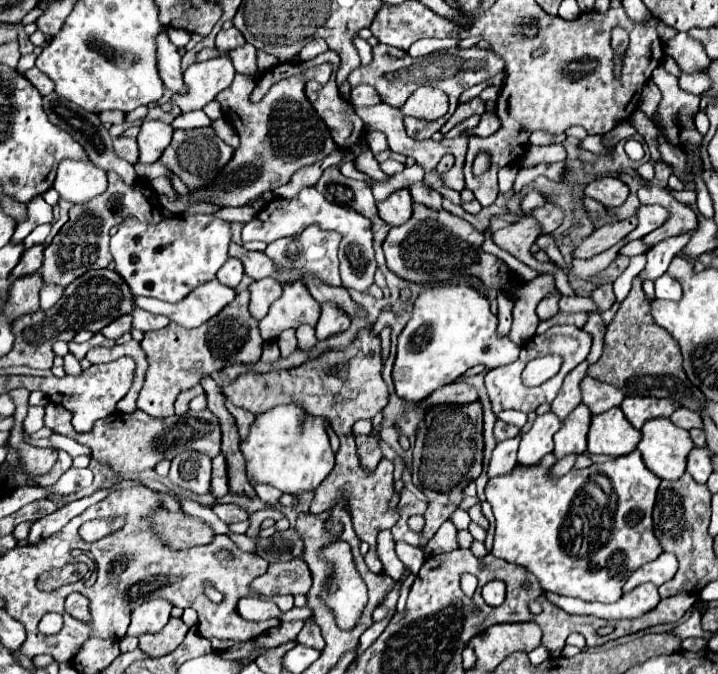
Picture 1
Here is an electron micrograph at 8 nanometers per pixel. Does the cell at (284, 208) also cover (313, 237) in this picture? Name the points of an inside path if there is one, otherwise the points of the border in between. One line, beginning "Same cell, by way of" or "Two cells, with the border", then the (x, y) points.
Two cells, with the border (268, 244), (282, 238), (300, 235), (305, 229), (314, 224), (317, 224), (324, 230), (338, 231), (342, 235), (338, 252), (342, 286)

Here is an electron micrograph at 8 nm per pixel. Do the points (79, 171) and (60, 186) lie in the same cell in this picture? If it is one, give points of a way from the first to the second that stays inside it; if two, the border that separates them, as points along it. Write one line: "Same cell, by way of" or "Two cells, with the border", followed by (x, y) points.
Same cell, by way of (71, 181)

